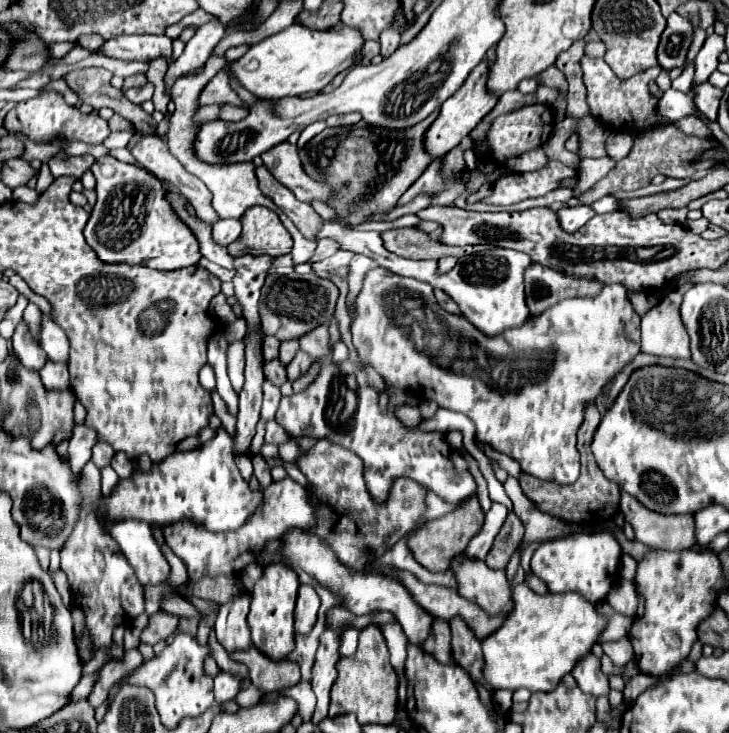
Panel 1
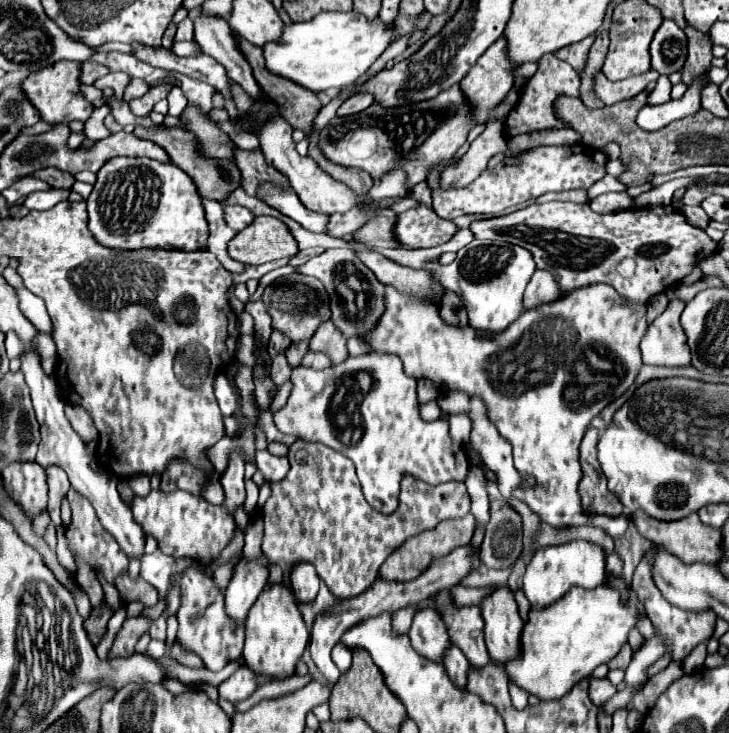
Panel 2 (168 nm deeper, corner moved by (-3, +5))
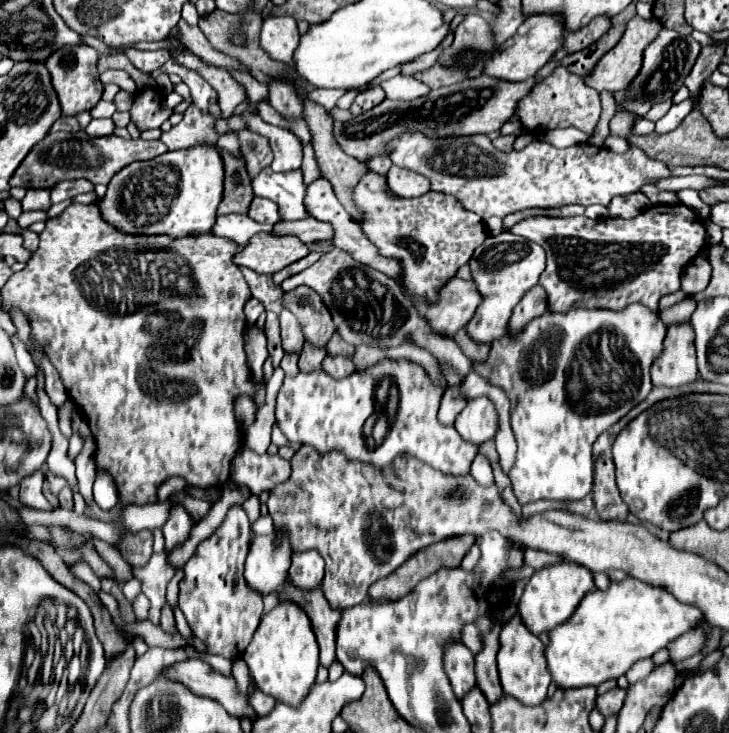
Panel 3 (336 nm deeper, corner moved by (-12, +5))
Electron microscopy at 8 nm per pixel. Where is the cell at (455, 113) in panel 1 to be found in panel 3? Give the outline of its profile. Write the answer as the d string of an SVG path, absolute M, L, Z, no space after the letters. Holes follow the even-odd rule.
M532 15L528 17L518 33L500 45L500 49L494 53L494 57L488 61L484 73L492 77L500 77L506 81L524 81L528 77L534 77L560 49L564 39L564 25L560 17L556 15Z

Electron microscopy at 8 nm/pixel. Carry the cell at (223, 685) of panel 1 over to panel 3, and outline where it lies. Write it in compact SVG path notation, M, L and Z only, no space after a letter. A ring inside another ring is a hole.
M258 689L254 691L254 695L250 695L250 705L256 709L256 713L260 717L266 717L268 713L272 713L274 705L276 705L276 699L274 697L268 697L264 693L260 693Z

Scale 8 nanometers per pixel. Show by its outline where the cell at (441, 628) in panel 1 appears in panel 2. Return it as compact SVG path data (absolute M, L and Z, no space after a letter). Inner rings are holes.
M451 643L451 649L447 649L445 657L443 657L443 665L451 677L451 681L455 681L457 685L465 685L467 681L467 669L469 669L469 661L467 657L463 657L463 651L459 647L455 647L455 643Z

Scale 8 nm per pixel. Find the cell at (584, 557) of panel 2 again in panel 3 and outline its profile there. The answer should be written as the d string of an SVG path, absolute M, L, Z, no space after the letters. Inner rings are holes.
M558 563L552 567L544 567L540 571L536 571L524 587L524 593L520 597L518 603L518 611L520 617L524 621L524 625L528 625L528 629L534 635L540 633L548 633L552 631L556 625L562 625L564 621L568 621L568 617L572 617L572 613L576 611L576 605L582 601L582 597L586 593L590 593L592 589L596 589L592 573L588 569L584 569L582 565L576 563Z

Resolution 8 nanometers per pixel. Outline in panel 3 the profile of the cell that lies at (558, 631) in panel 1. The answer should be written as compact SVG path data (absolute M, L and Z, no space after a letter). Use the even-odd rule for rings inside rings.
M626 577L620 583L612 583L606 591L596 589L588 593L584 601L578 605L576 613L564 625L558 625L556 629L550 631L550 645L546 649L546 659L552 673L552 681L560 689L572 689L572 687L584 687L584 685L596 687L608 679L618 679L638 659L652 657L656 651L666 649L670 641L688 633L690 629L696 629L702 623L704 623L704 615L700 613L698 607L680 603L664 587L654 587L634 577Z

